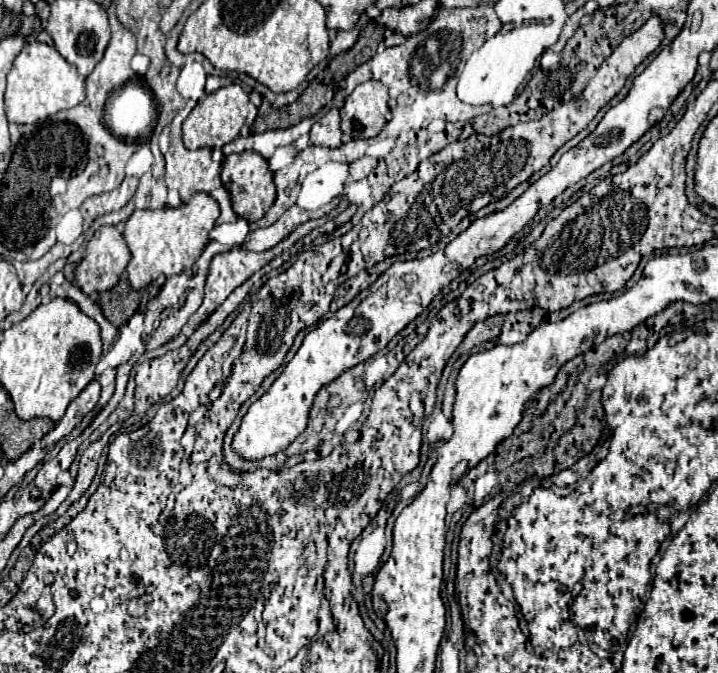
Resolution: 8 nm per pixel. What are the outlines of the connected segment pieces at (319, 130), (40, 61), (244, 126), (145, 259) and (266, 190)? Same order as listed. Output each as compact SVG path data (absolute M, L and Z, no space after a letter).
M331 108L321 120L317 120L311 128L311 144L323 146L323 148L339 148L341 142L341 120L339 110Z
M43 42L23 46L7 76L5 104L9 122L35 124L61 110L77 106L83 98L85 98L85 78L53 46L47 46Z
M231 84L231 86L219 88L213 94L207 94L205 100L197 102L197 106L183 122L183 142L189 150L197 150L203 146L223 148L231 140L247 134L255 118L257 118L257 106L249 100L249 94L241 86Z
M195 194L187 204L179 208L161 210L135 210L125 222L123 238L129 246L131 260L127 264L127 276L133 290L145 288L149 282L163 276L173 276L191 268L207 246L207 234L213 230L219 216L219 206L207 194Z
M241 152L227 156L221 164L221 182L231 194L233 212L249 222L261 220L265 212L271 208L271 204L275 202L273 174L267 168L267 160L263 160L263 156L255 156L255 152Z

